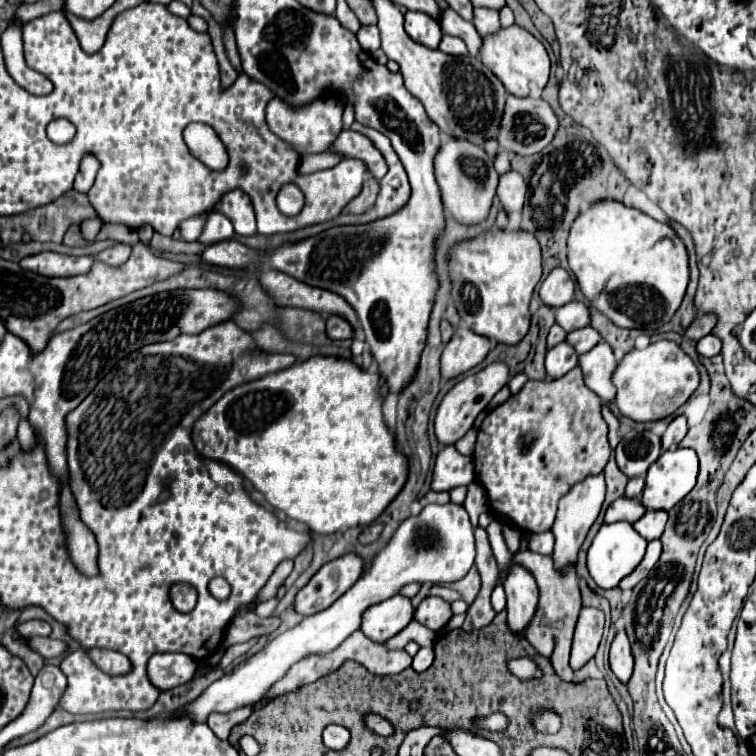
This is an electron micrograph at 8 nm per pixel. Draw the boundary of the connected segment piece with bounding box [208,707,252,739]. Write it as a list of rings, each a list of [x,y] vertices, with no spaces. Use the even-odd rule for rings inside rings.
[[[246,707],[246,709],[238,709],[238,711],[234,711],[234,713],[218,713],[218,715],[210,715],[208,717],[208,725],[210,725],[210,729],[216,733],[216,735],[220,735],[220,739],[226,739],[228,737],[228,733],[230,733],[230,729],[234,727],[234,725],[238,725],[238,723],[242,723],[242,721],[246,721],[248,719],[248,715],[250,715],[250,707]]]

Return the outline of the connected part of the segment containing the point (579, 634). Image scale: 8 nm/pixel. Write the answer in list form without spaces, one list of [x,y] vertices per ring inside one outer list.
[[[584,607],[580,611],[576,631],[574,631],[574,643],[572,643],[572,655],[570,655],[570,667],[578,669],[588,659],[592,659],[598,651],[600,639],[604,629],[604,611]]]

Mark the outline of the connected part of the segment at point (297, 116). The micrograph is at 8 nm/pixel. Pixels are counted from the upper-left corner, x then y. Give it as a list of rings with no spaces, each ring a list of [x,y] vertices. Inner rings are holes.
[[[274,97],[266,105],[266,121],[274,135],[290,143],[298,151],[298,155],[304,157],[310,153],[322,153],[326,151],[326,147],[330,147],[332,139],[336,139],[336,135],[342,131],[342,111],[344,105],[332,97],[320,97],[314,103],[300,109],[292,109],[282,99]]]

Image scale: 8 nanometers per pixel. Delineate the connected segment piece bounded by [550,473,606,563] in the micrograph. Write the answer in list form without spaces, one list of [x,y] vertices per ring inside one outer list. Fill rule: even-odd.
[[[604,473],[598,475],[590,475],[584,481],[580,481],[578,485],[570,487],[570,493],[566,493],[560,503],[558,503],[558,513],[552,525],[552,533],[556,537],[556,545],[554,545],[554,561],[556,563],[574,563],[580,545],[584,543],[584,537],[588,533],[588,529],[592,527],[592,523],[596,521],[600,507],[604,503],[604,493],[606,493],[606,481],[604,481]]]

